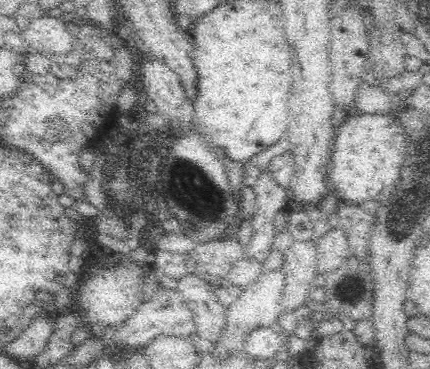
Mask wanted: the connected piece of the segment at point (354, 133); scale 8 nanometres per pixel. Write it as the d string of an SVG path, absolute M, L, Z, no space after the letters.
M366 114L360 117L348 117L344 121L344 125L340 125L336 129L334 135L334 151L331 151L332 159L328 171L328 185L332 185L332 191L328 193L336 196L341 202L356 203L356 201L364 202L376 199L376 195L380 191L384 191L386 187L392 187L400 175L403 159L404 159L404 133L402 127L398 125L396 119L386 117L386 114Z

